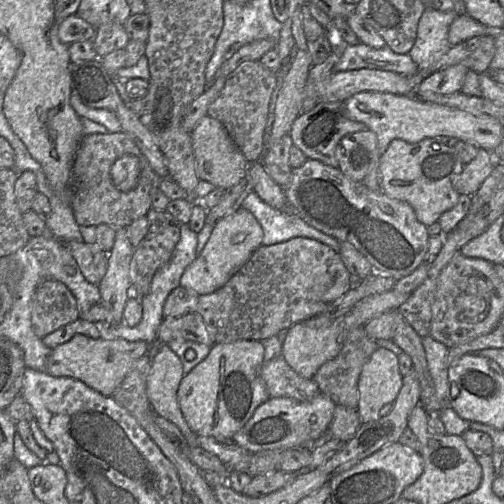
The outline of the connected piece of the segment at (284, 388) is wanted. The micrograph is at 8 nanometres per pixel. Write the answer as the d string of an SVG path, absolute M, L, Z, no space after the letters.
M282 355L263 362L260 376L270 397L289 397L298 401L309 401L320 393L312 379L297 374Z

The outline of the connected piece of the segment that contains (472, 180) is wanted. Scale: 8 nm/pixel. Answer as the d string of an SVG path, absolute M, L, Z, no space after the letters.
M479 148L477 156L465 164L462 173L455 180L455 189L462 195L472 196L490 176L494 169L491 152Z

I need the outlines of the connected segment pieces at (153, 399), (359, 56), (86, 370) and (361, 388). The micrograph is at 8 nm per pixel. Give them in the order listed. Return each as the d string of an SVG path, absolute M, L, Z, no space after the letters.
M161 345L150 359L146 393L154 412L180 429L187 441L187 446L198 447L196 445L197 435L187 425L177 401L177 391L183 376L182 364L177 355L167 345Z
M361 42L355 45L342 44L338 71L361 68L392 71L403 76L419 73L418 66L409 54L395 53L387 46L372 48Z
M75 335L69 341L51 349L45 363L45 373L54 377L69 377L85 383L104 396L112 397L134 362L148 353L150 344L118 338L92 339Z
M378 347L363 365L358 380L357 413L361 423L380 418L380 410L388 403L394 403L403 385L403 376L399 371L398 356L390 350Z

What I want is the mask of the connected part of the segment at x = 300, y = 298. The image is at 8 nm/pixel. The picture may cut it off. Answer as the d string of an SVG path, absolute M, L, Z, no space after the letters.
M296 237L286 242L260 246L225 285L210 294L200 295L181 286L175 288L165 300L163 319L198 313L215 342L263 341L271 336L277 336L280 331L287 330L296 323L323 313L351 288L352 276L339 253L316 240Z

